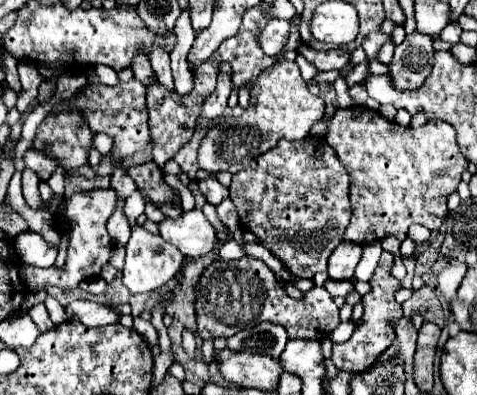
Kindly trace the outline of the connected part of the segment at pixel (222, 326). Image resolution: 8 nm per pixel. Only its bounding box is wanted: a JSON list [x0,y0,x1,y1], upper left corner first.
[196,257,340,339]

